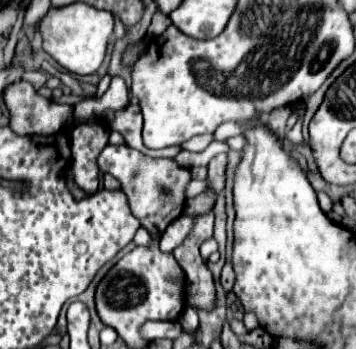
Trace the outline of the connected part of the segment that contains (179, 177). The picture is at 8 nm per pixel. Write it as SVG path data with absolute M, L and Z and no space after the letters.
M106 145L106 153L98 155L98 167L102 173L110 173L122 185L122 191L128 197L132 215L158 239L164 229L182 213L184 209L184 187L190 181L188 169L182 169L172 159L148 159L140 151L130 149L128 145Z

